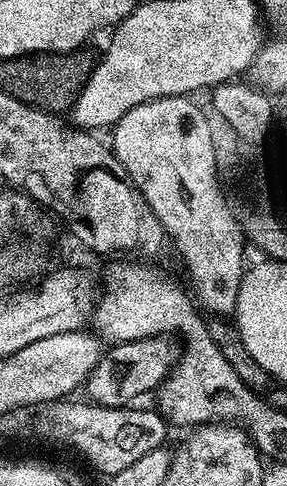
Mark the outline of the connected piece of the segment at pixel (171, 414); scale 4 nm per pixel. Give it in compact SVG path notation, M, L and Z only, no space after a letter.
M142 268L129 272L122 285L115 286L108 303L93 311L93 330L100 339L108 338L108 343L111 344L183 334L181 357L157 387L157 409L172 427L191 428L204 421L205 407L215 397L215 390L223 390L223 386L231 390L231 386L235 386L237 372L223 357L218 341L211 339L211 334L203 323L204 315L197 309L188 291L183 291L169 275L162 274L159 270Z

